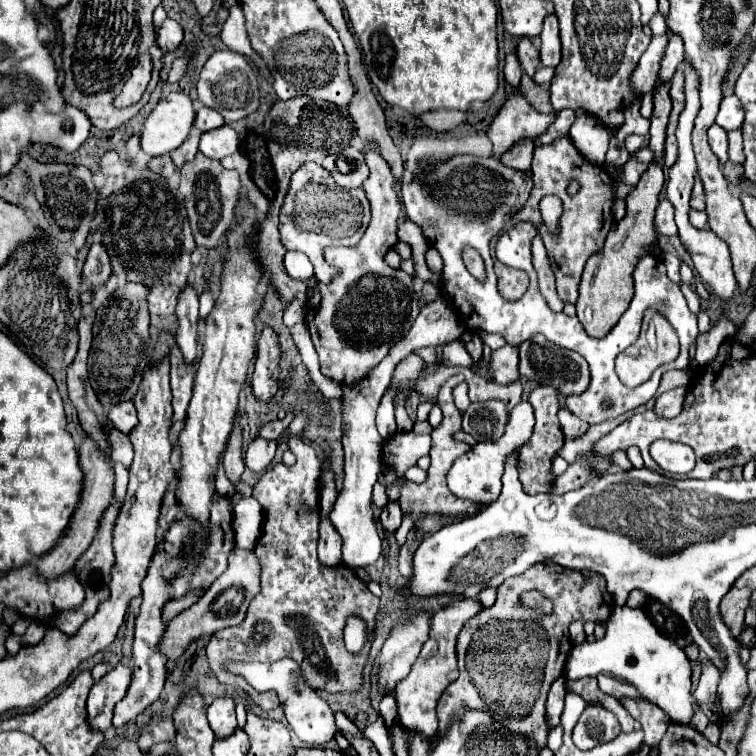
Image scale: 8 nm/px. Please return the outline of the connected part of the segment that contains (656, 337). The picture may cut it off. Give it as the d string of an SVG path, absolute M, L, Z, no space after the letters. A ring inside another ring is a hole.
M648 309L646 315L644 315L644 319L642 319L640 337L636 339L636 343L632 343L632 347L628 347L624 353L620 353L616 357L616 375L620 377L620 381L624 385L636 387L636 385L644 383L658 365L674 361L676 355L678 355L678 351L680 351L680 341L678 341L678 335L674 331L674 327L666 321L666 317L660 311Z

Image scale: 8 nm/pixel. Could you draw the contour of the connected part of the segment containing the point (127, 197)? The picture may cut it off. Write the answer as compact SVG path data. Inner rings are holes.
M106 151L102 155L100 173L106 177L106 183L98 189L92 233L100 235L112 271L128 283L140 283L148 289L150 333L156 337L162 331L176 335L178 295L188 283L192 271L190 255L196 247L184 203L172 195L160 173L154 173L148 167L138 169L136 163L128 163L128 159L120 157L116 151Z

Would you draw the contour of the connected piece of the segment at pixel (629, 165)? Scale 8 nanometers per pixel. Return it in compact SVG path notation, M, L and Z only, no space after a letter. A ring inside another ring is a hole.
M628 159L626 165L624 165L624 175L622 175L622 181L628 183L628 185L636 185L640 175L644 171L644 165L647 163L641 163L636 161L636 159Z

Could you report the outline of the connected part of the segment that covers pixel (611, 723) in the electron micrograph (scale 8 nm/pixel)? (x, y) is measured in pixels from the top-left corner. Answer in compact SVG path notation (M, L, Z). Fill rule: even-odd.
M588 705L574 727L572 739L574 739L576 747L586 751L596 745L612 741L616 735L620 735L618 719L602 707Z

